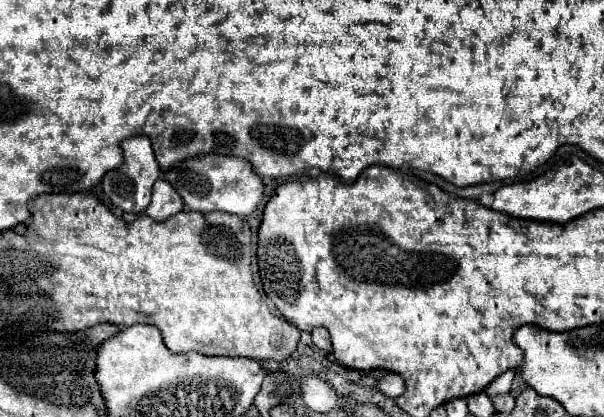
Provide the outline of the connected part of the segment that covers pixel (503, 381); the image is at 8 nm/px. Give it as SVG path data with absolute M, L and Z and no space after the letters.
M506 371L506 373L498 375L498 377L486 387L486 393L488 393L490 397L496 397L496 395L500 395L500 393L508 393L512 379L514 379L514 371Z

